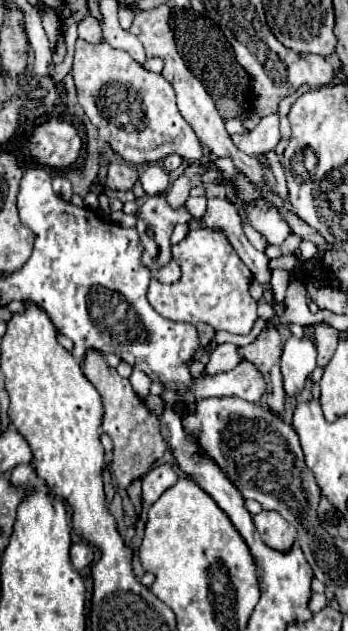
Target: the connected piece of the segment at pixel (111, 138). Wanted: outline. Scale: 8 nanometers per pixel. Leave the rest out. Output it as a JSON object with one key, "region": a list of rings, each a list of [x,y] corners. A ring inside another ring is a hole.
{"region":[[[84,39],[76,41],[76,49],[74,49],[74,63],[72,63],[72,77],[76,83],[76,91],[78,91],[78,101],[84,109],[84,113],[88,115],[90,123],[100,131],[100,139],[106,141],[112,151],[116,151],[124,161],[128,163],[152,163],[152,161],[160,161],[170,153],[178,153],[180,157],[184,157],[186,161],[190,161],[190,167],[175,180],[168,193],[166,199],[172,207],[181,207],[188,199],[188,191],[196,185],[202,185],[206,189],[206,197],[226,197],[232,199],[232,191],[228,185],[228,179],[224,177],[224,173],[218,167],[206,167],[200,169],[198,167],[198,159],[202,157],[202,145],[196,137],[196,133],[192,131],[192,127],[184,121],[184,117],[180,115],[178,107],[176,107],[176,95],[172,85],[162,77],[156,75],[148,69],[144,69],[142,65],[138,65],[126,51],[114,49],[110,47],[108,41],[100,41],[100,43],[88,43]],[[214,181],[220,181],[220,185],[214,185]]]}

